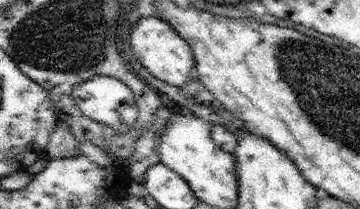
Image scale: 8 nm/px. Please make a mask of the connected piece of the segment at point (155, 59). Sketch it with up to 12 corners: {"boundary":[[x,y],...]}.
{"boundary":[[141,18],[130,42],[153,78],[194,80],[192,49],[163,18]]}

